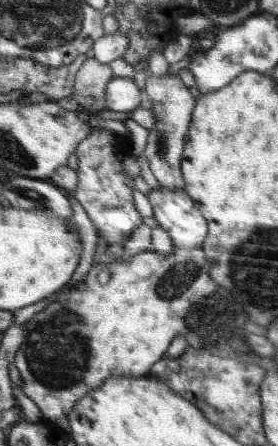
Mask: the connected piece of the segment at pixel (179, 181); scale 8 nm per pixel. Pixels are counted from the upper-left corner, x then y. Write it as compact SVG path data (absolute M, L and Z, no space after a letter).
M164 75L164 77L154 77L146 79L144 97L152 100L152 110L157 118L155 125L148 128L148 145L142 153L146 156L150 170L160 182L160 186L165 186L170 190L183 190L185 182L181 173L181 162L185 146L185 138L191 121L191 114L196 101L190 89L182 83L179 75Z

